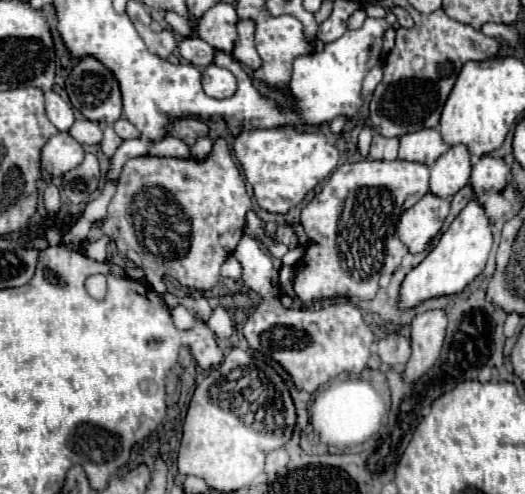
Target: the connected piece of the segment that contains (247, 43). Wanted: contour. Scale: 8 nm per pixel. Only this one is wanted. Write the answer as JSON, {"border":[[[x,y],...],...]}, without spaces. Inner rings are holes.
{"border":[[[240,21],[236,25],[236,31],[238,31],[238,41],[232,49],[234,59],[250,69],[260,67],[260,57],[254,49],[254,21]]]}

